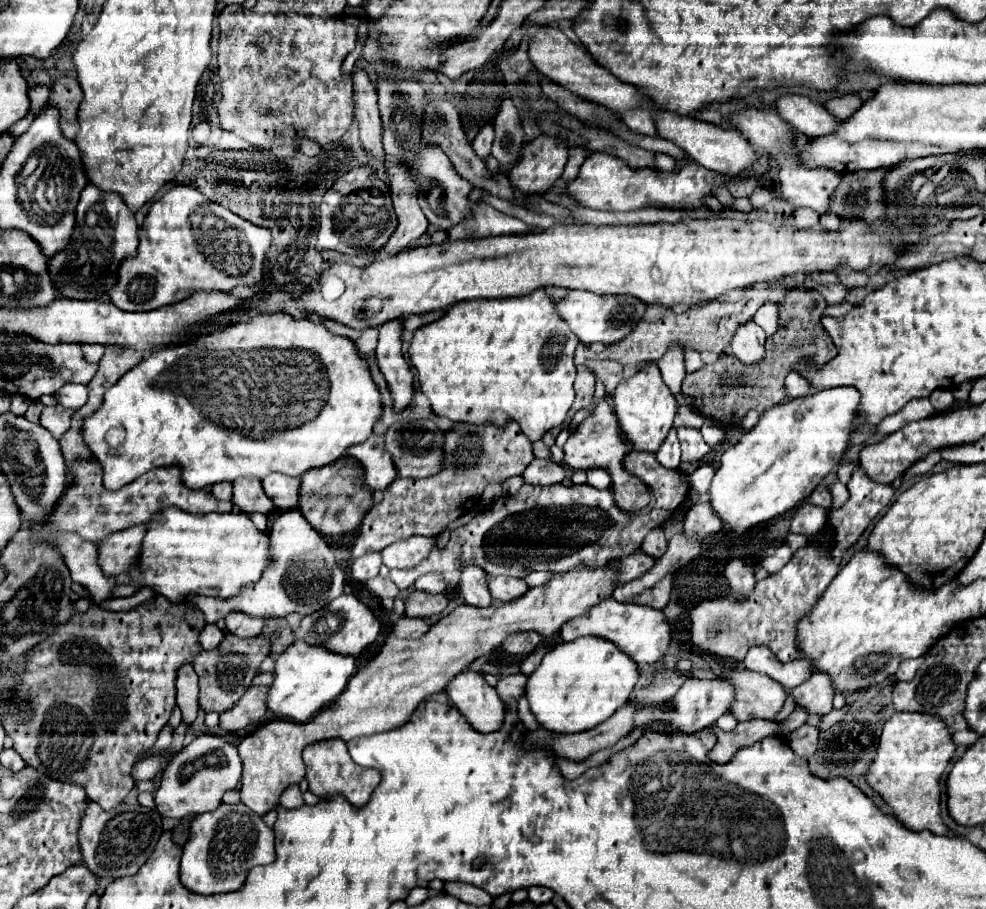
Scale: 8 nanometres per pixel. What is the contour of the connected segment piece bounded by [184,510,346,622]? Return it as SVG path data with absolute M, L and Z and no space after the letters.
M298 510L282 512L270 530L270 536L272 536L270 566L266 568L258 584L254 584L252 588L246 588L240 596L234 596L228 600L192 594L184 602L200 610L206 616L206 622L216 622L218 618L224 618L232 610L240 610L260 618L288 616L292 612L308 616L344 592L346 576L338 568L332 550L328 548L322 534L318 534L304 520L304 516L300 516Z

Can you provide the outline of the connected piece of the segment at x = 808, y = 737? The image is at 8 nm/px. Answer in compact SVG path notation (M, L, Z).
M810 724L796 728L794 732L788 734L788 744L798 756L802 758L812 756L818 750L818 728Z

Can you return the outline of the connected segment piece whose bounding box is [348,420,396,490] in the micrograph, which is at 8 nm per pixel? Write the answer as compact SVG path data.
M380 420L366 442L348 448L348 456L356 458L366 468L366 484L372 490L384 490L396 478L396 468L392 468L392 456L384 452L386 428L388 426L384 426Z

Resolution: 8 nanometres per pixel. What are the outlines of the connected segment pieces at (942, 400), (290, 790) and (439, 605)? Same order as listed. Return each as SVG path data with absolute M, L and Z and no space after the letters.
M940 388L940 390L932 392L932 396L930 396L930 404L934 406L934 410L940 412L940 410L944 410L944 408L948 408L948 406L954 404L954 396L952 396L950 390Z
M292 784L292 786L288 786L288 788L282 792L282 796L280 796L280 804L282 804L284 808L298 808L298 806L304 804L304 800L302 800L302 792L300 792L298 784Z
M412 590L408 594L408 598L404 600L406 604L406 616L410 618L430 618L440 614L448 600L444 594L430 594L430 592L422 592L422 590Z

